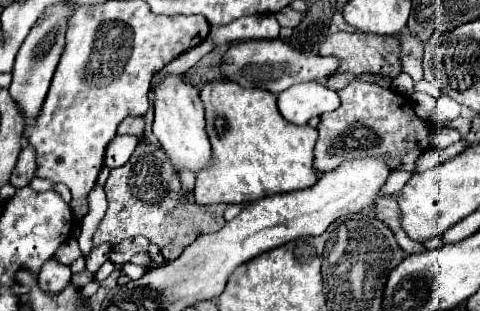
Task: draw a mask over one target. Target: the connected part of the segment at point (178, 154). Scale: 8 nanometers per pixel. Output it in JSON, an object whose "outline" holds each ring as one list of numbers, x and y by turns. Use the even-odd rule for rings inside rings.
{"outline":[[173,75,173,77,165,77,163,81,157,81,153,93,155,93,153,133,159,139,175,173,181,175,183,171,191,171,197,175,209,169,213,157,211,157,209,137,205,133,205,115,203,115,203,103,199,99,199,91,183,75]]}

